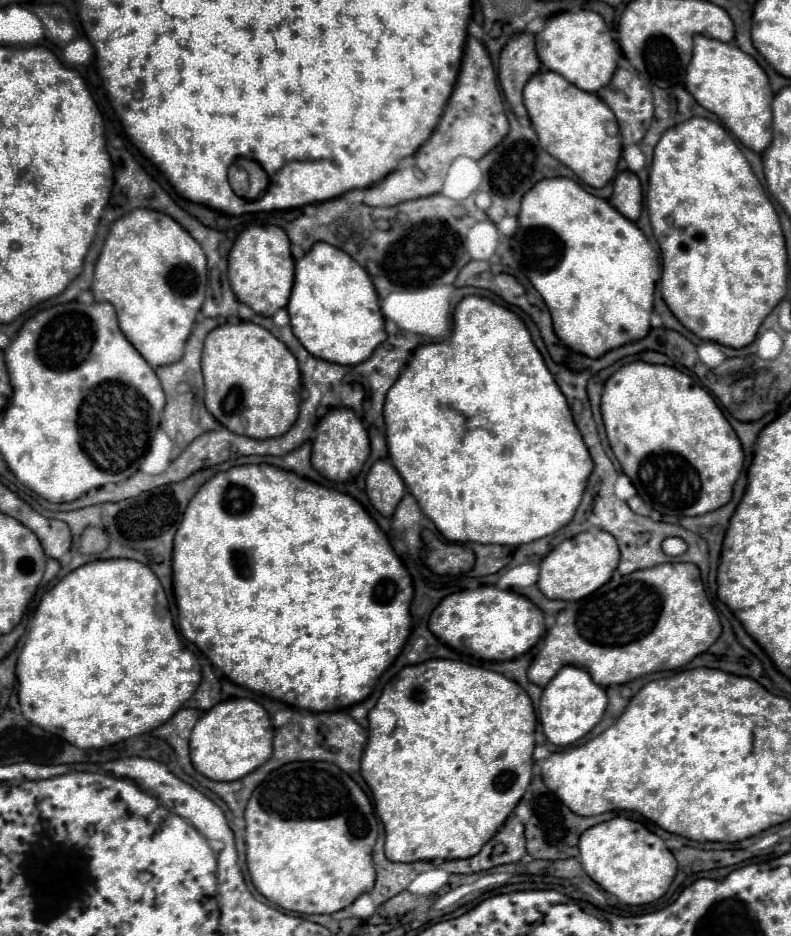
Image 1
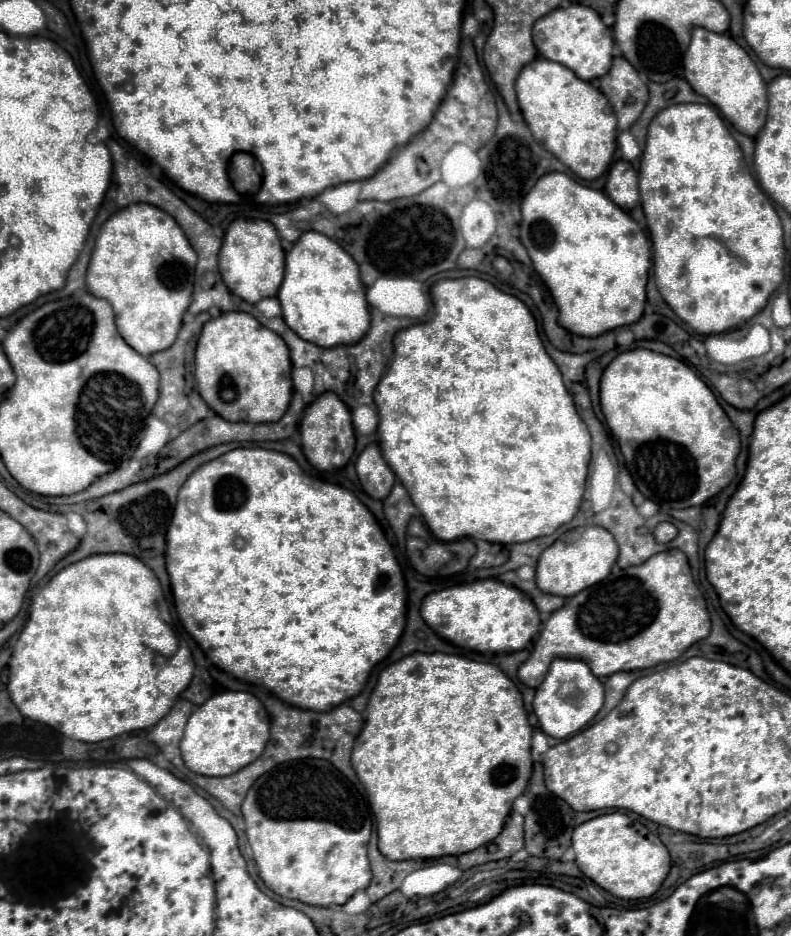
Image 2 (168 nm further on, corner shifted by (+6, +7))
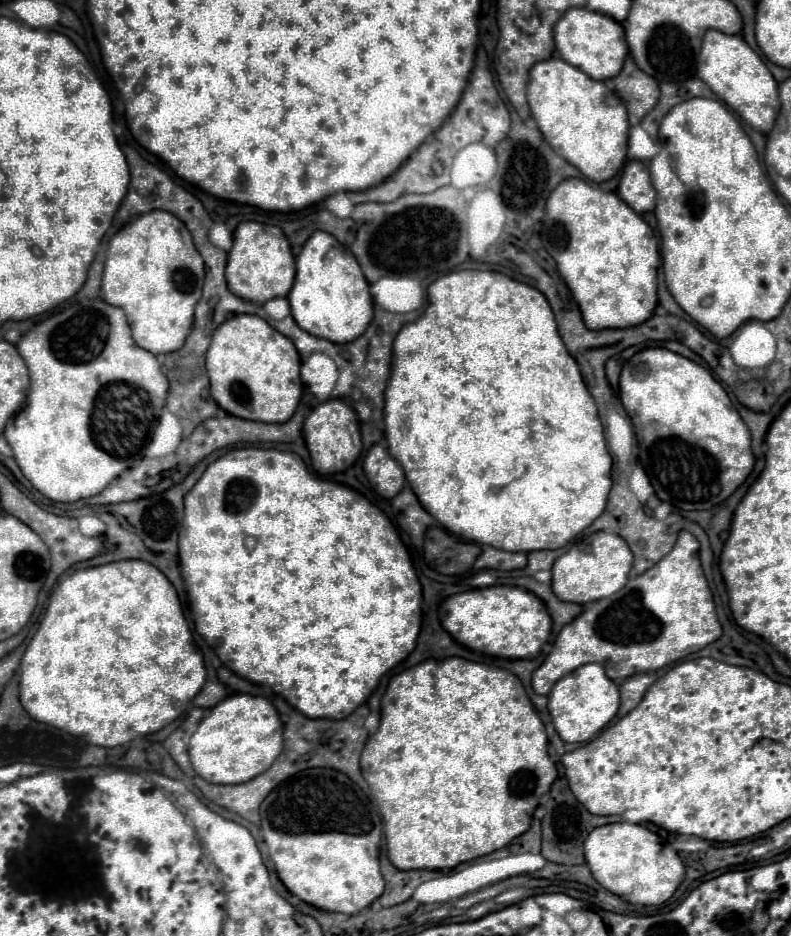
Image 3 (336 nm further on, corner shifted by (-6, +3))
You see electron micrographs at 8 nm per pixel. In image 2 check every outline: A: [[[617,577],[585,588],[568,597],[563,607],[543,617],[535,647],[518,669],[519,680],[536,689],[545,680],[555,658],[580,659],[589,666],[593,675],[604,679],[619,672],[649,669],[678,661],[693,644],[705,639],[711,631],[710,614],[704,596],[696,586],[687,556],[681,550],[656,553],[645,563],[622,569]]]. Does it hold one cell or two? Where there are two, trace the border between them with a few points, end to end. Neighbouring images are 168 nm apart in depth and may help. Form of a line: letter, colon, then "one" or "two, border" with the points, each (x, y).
A: one

